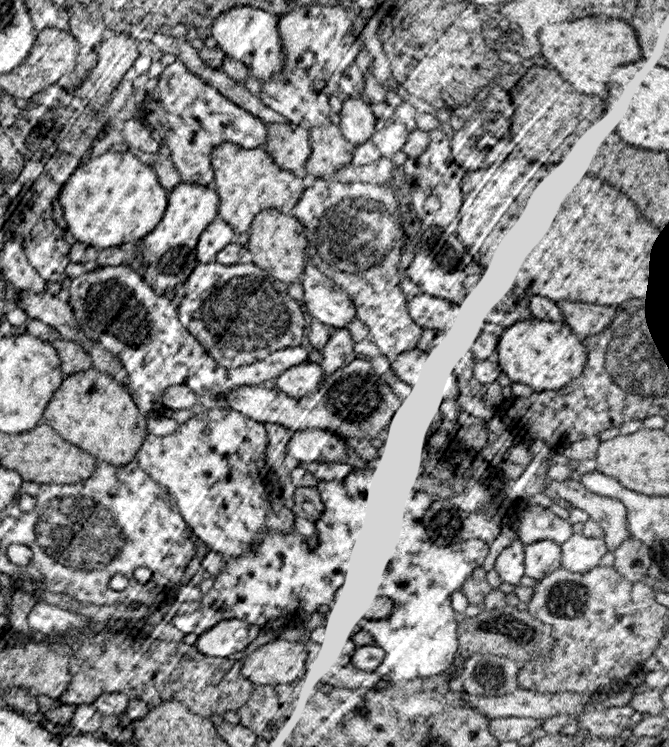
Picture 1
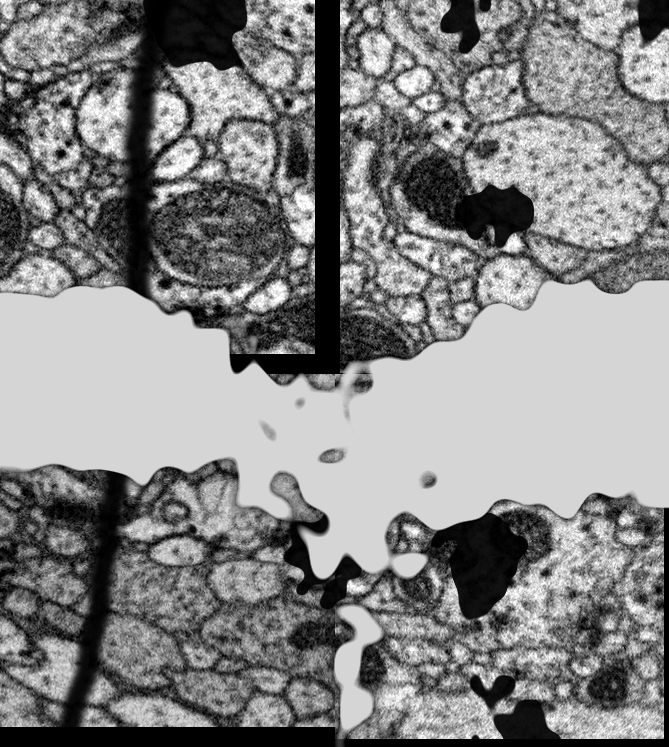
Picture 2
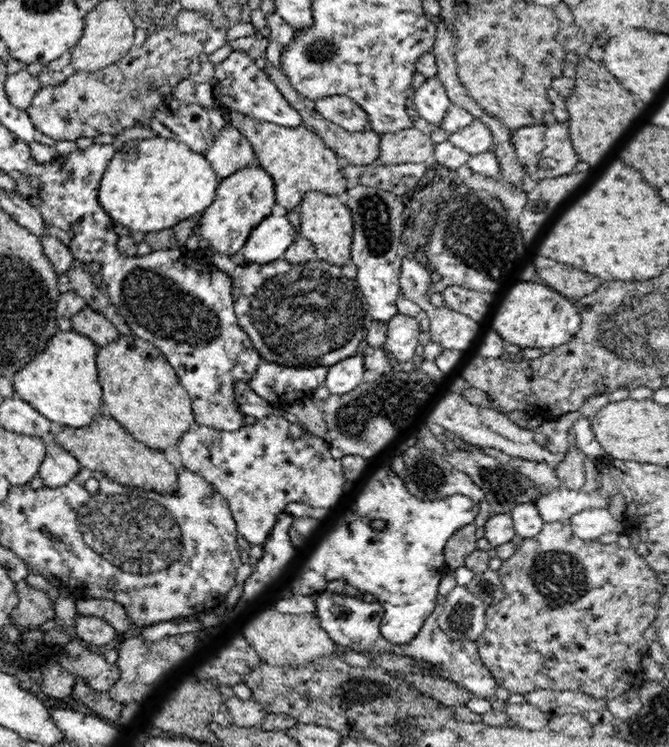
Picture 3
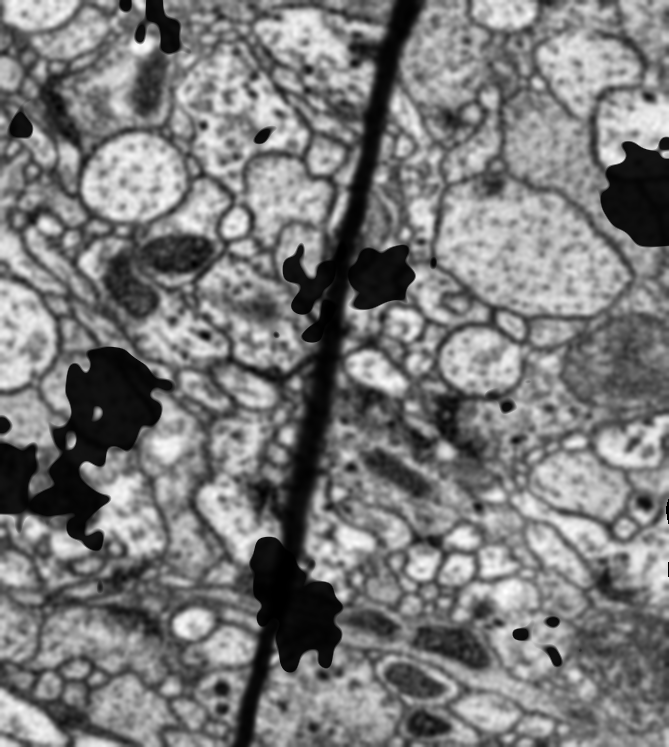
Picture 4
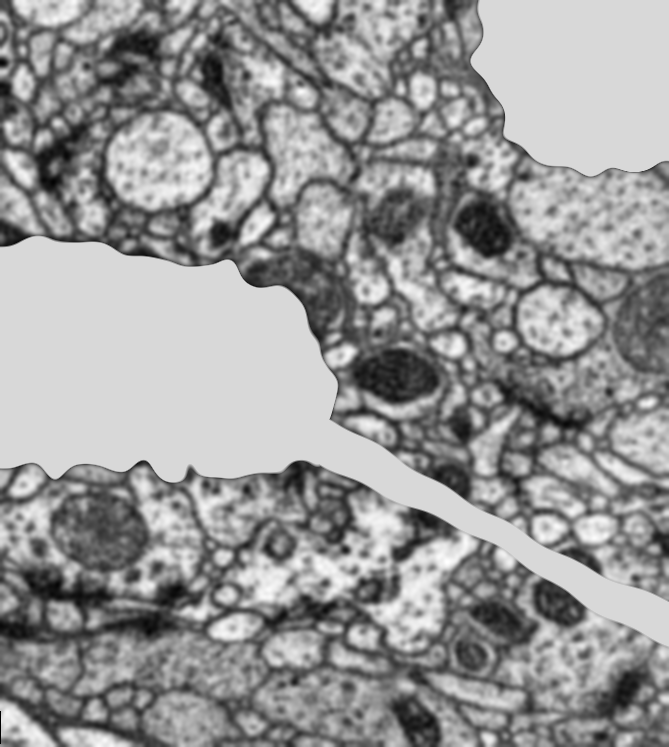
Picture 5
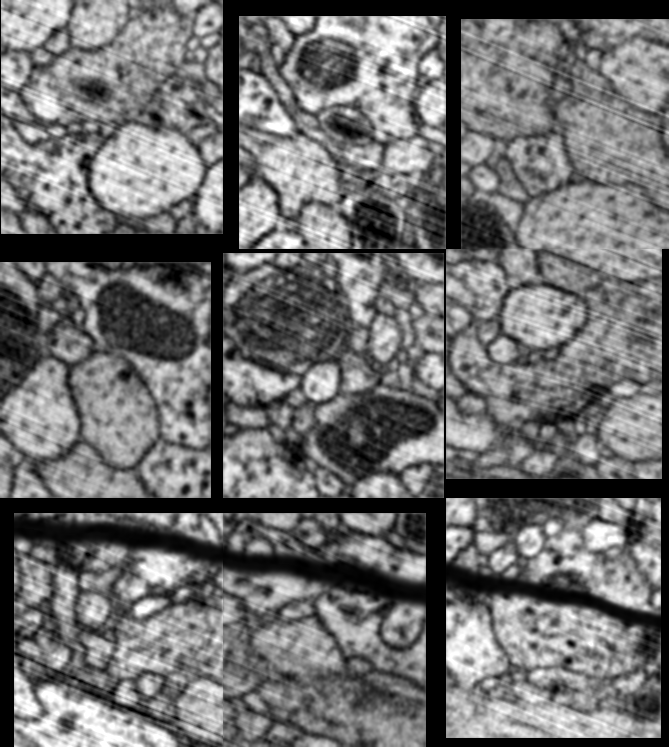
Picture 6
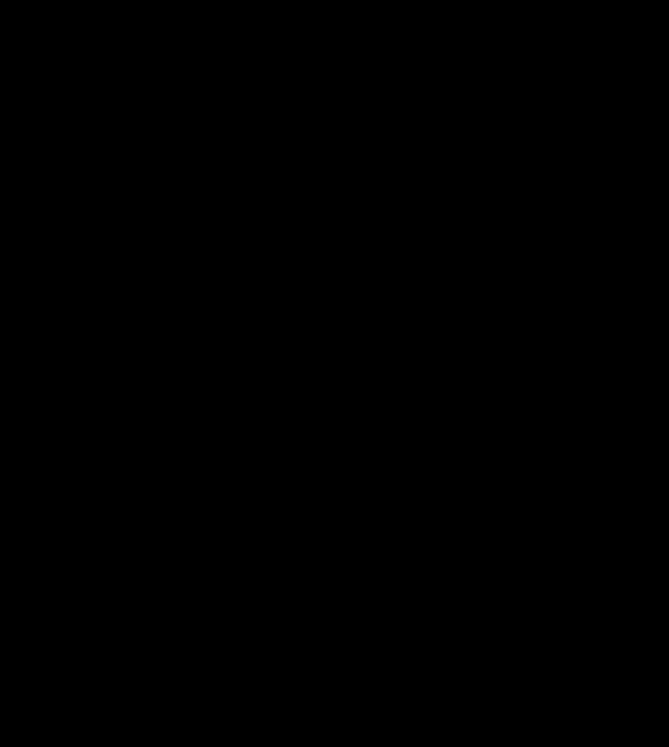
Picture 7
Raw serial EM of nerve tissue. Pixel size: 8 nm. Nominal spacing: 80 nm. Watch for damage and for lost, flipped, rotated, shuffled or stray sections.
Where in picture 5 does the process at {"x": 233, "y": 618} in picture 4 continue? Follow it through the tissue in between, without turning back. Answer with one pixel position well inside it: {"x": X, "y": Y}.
{"x": 337, "y": 655}

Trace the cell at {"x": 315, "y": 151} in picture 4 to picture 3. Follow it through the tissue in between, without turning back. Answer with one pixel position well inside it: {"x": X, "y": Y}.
{"x": 355, "y": 148}

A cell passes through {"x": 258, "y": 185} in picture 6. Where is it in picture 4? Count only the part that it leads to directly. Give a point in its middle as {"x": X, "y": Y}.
{"x": 181, "y": 244}

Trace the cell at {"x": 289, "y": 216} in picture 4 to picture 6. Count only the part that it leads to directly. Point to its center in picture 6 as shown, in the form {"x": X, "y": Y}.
{"x": 300, "y": 171}

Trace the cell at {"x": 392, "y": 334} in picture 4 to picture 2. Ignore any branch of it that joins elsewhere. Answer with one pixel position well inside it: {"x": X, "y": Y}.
{"x": 446, "y": 261}

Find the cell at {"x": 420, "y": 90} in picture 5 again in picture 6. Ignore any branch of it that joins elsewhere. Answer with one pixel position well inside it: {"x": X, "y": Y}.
{"x": 431, "y": 102}

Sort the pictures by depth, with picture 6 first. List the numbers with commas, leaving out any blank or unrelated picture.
6, 3, 2, 5, 1, 4

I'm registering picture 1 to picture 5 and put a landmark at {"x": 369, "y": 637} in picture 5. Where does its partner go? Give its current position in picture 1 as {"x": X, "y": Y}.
{"x": 377, "y": 658}

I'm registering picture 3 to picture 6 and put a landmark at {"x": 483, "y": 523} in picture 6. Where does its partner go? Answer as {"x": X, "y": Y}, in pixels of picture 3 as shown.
{"x": 481, "y": 496}

